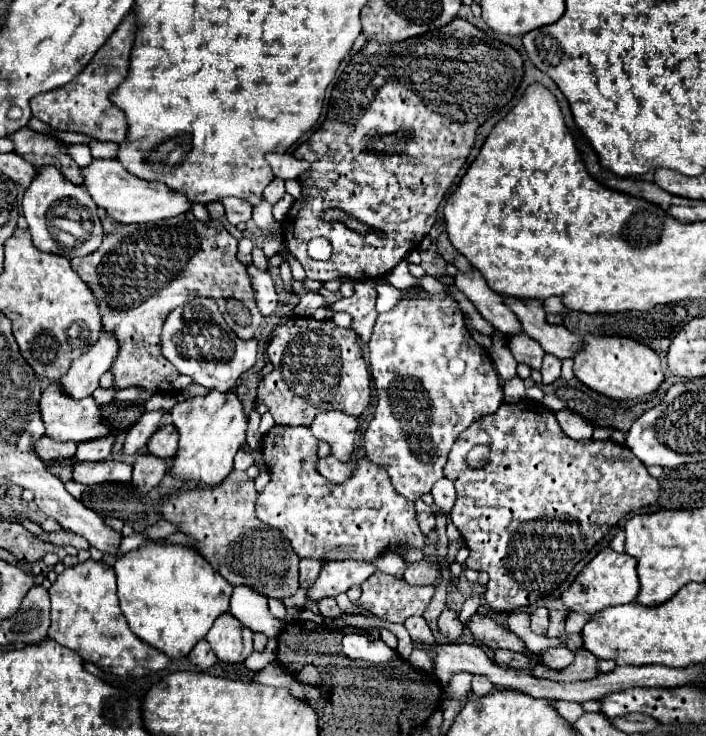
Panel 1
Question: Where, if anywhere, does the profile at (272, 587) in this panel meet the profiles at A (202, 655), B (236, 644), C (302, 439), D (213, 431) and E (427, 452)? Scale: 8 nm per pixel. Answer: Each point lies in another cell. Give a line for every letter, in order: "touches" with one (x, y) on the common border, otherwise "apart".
A: apart
B: apart
C: touches (274, 528)
D: touches (221, 483)
E: apart

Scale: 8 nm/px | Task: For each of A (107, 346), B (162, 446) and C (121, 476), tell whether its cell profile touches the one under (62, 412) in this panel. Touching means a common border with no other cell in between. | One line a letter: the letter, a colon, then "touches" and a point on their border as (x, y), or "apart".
A: touches (69, 395)
B: apart
C: apart

